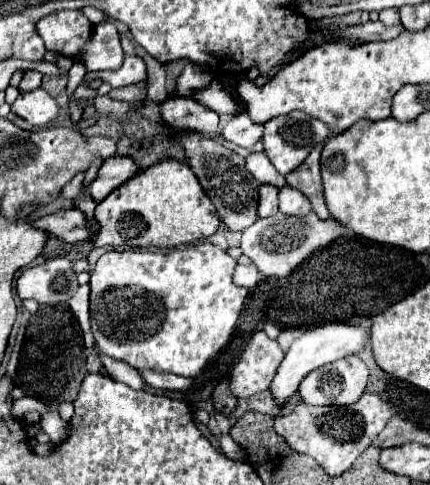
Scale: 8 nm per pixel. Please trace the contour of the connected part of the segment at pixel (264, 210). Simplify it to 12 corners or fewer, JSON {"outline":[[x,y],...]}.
{"outline":[[260,187],[258,217],[278,213],[278,189]]}

